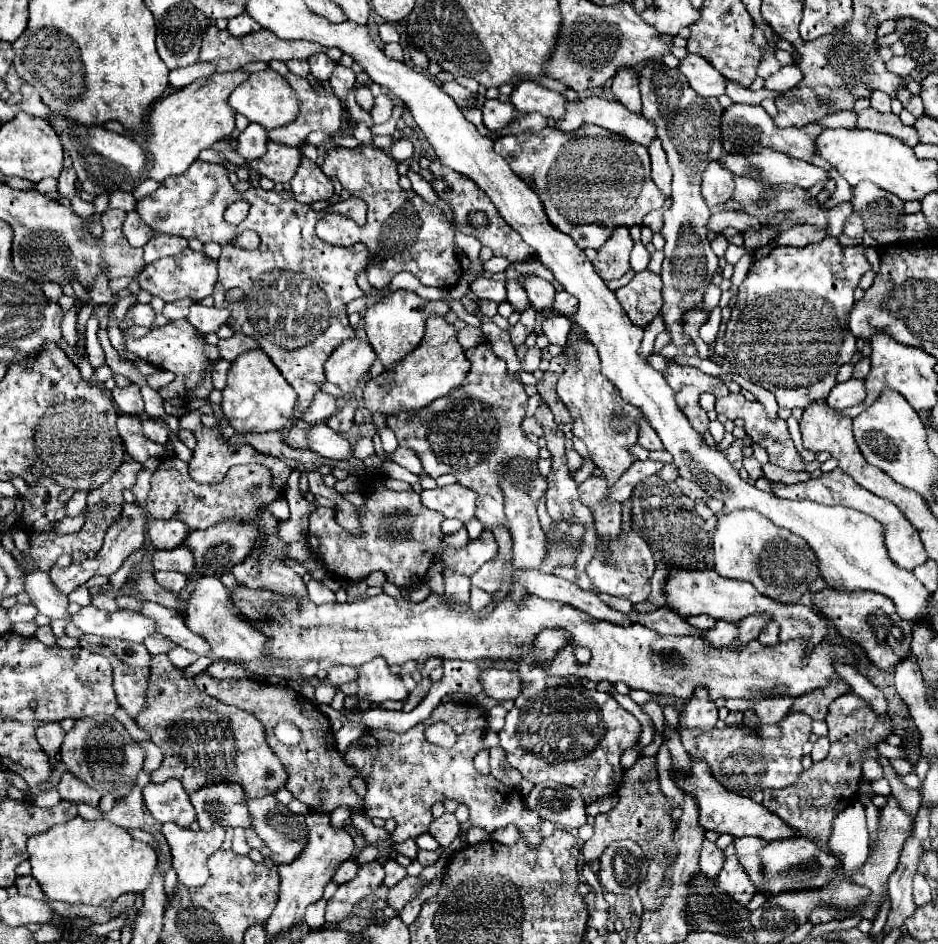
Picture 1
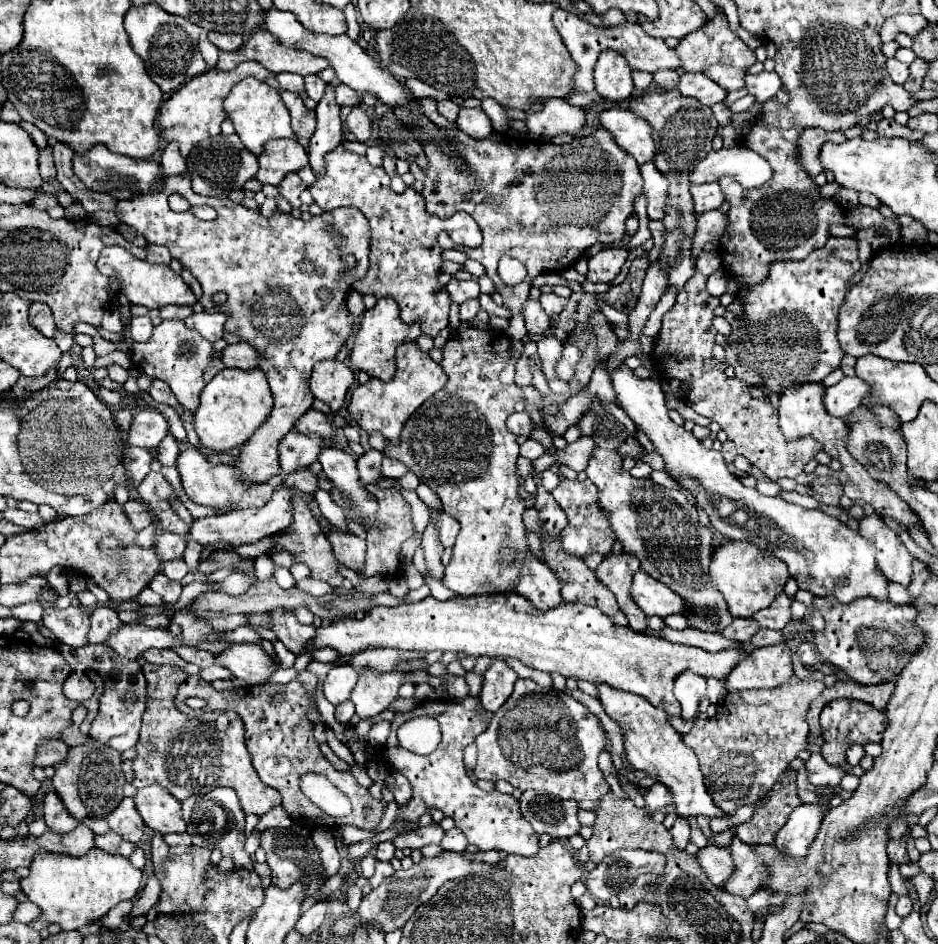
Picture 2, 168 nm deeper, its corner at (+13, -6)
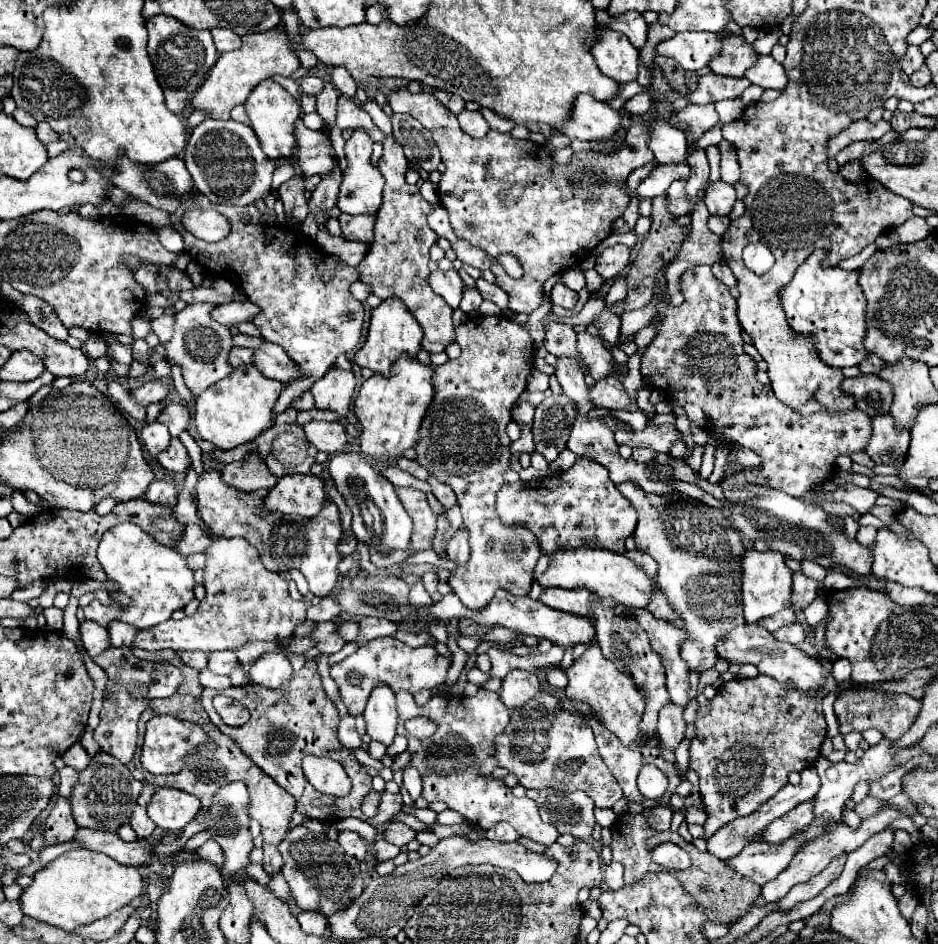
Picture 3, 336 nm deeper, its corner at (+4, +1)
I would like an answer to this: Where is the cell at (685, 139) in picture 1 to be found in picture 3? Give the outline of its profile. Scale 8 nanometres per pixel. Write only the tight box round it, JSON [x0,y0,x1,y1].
[679,104,719,140]

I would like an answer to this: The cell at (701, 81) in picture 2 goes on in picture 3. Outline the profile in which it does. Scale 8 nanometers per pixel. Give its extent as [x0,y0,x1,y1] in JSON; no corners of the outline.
[689,74,749,104]

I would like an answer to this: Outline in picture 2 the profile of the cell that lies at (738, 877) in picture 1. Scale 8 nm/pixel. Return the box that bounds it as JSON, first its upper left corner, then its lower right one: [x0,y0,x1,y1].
[722,837,766,899]

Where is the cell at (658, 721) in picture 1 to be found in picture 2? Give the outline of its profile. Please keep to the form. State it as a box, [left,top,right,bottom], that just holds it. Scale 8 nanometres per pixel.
[644,785,672,811]

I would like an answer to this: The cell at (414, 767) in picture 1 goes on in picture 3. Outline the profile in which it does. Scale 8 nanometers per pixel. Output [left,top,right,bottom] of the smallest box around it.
[397,688,559,846]

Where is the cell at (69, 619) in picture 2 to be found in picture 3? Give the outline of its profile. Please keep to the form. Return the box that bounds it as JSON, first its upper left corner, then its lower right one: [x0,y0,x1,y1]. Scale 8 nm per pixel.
[81,620,111,658]

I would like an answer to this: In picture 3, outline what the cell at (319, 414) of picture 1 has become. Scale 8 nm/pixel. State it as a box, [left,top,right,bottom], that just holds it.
[303,422,347,456]

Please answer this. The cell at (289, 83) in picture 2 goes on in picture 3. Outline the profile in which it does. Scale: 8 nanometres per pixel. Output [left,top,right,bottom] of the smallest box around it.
[299,76,325,96]

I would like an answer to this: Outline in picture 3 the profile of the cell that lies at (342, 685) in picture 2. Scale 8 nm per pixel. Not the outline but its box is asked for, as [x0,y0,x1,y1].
[331,636,451,716]

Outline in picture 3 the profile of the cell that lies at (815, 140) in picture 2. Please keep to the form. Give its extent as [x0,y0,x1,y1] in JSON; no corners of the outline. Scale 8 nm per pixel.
[829,120,891,158]

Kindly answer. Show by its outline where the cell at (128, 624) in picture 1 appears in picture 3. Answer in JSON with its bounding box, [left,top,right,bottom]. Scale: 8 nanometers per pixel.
[135,538,305,650]

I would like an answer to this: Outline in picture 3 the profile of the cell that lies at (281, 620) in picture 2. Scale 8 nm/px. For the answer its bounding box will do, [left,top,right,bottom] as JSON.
[311,622,345,654]

